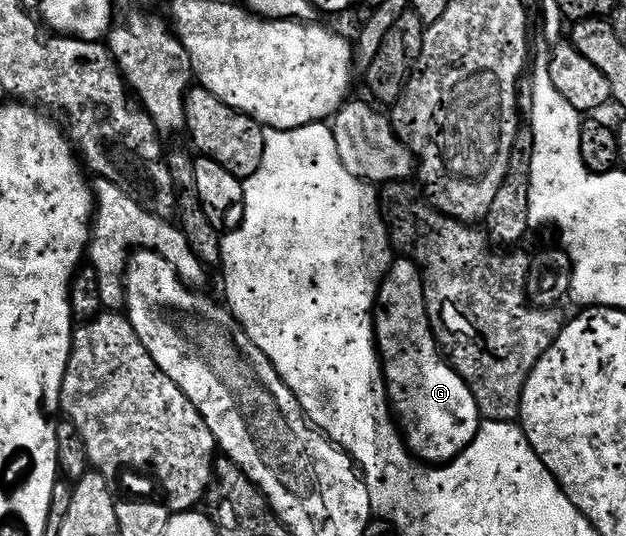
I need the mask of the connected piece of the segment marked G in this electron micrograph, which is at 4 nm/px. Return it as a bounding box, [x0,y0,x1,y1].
[375,259,481,463]

